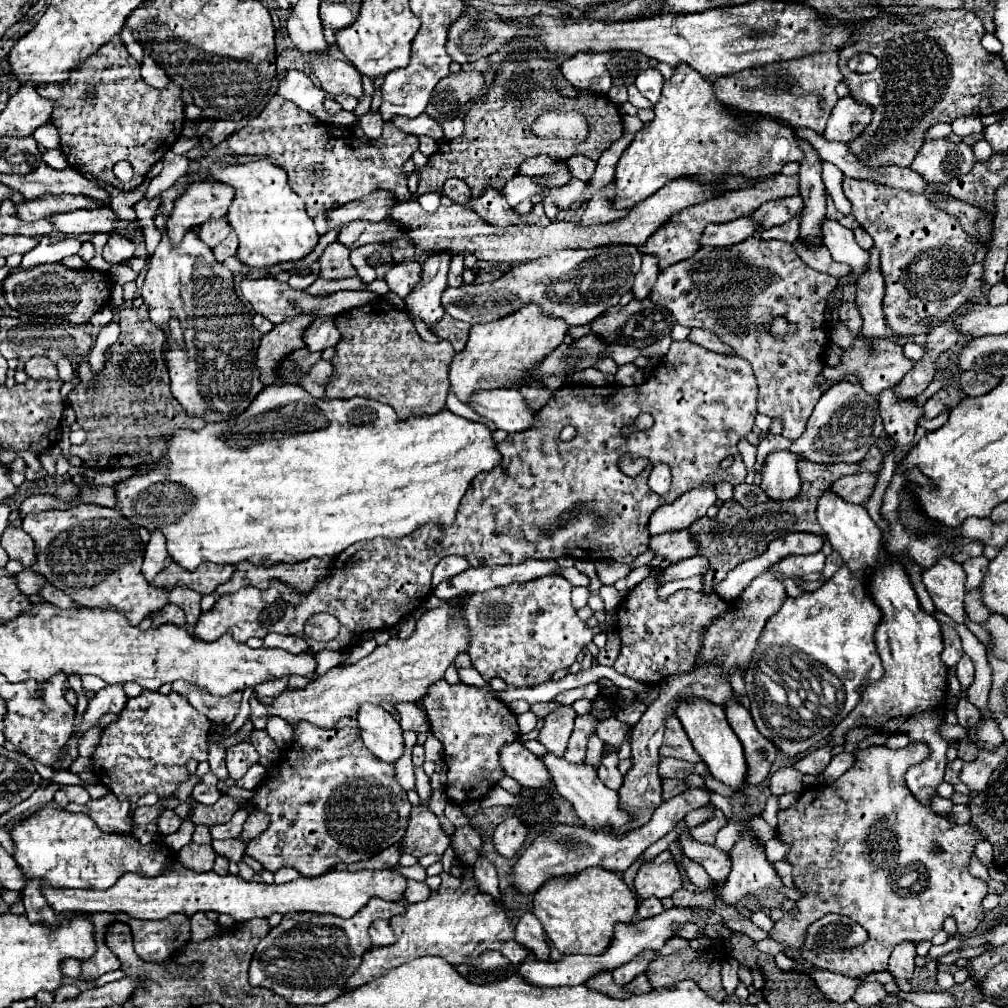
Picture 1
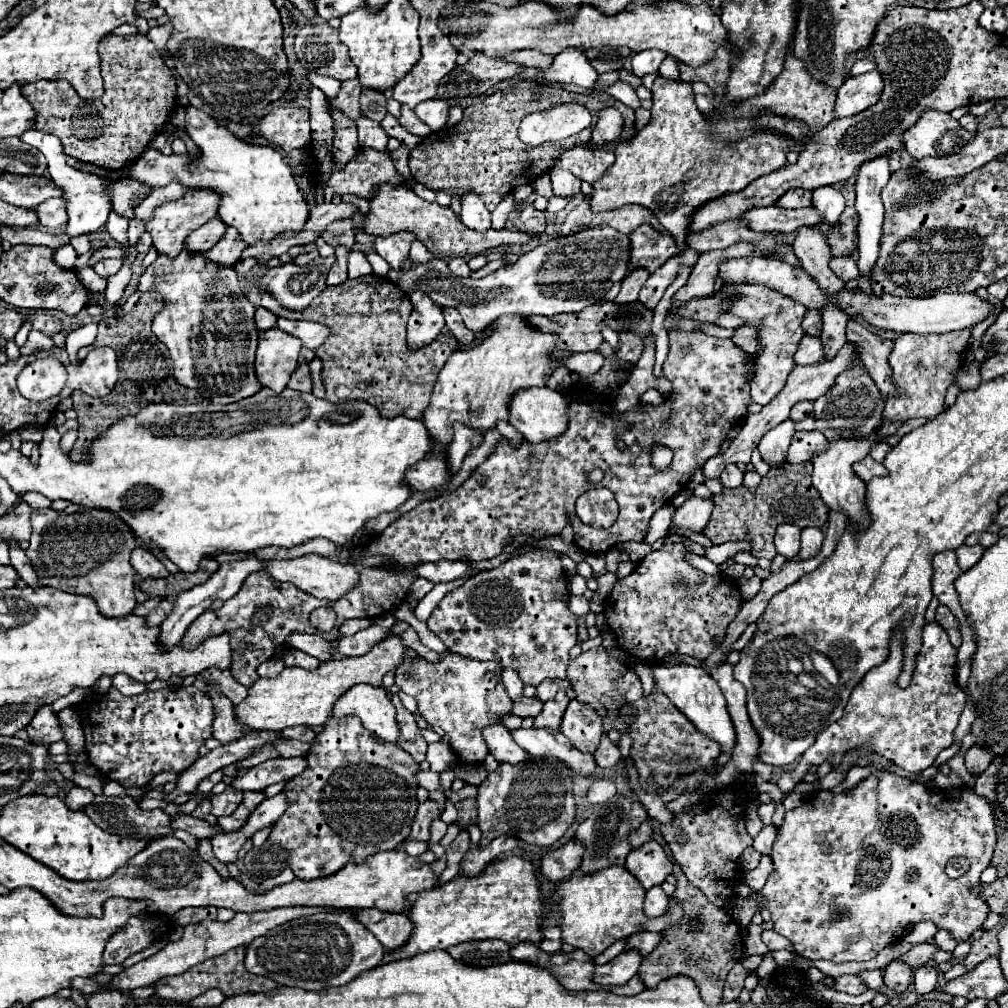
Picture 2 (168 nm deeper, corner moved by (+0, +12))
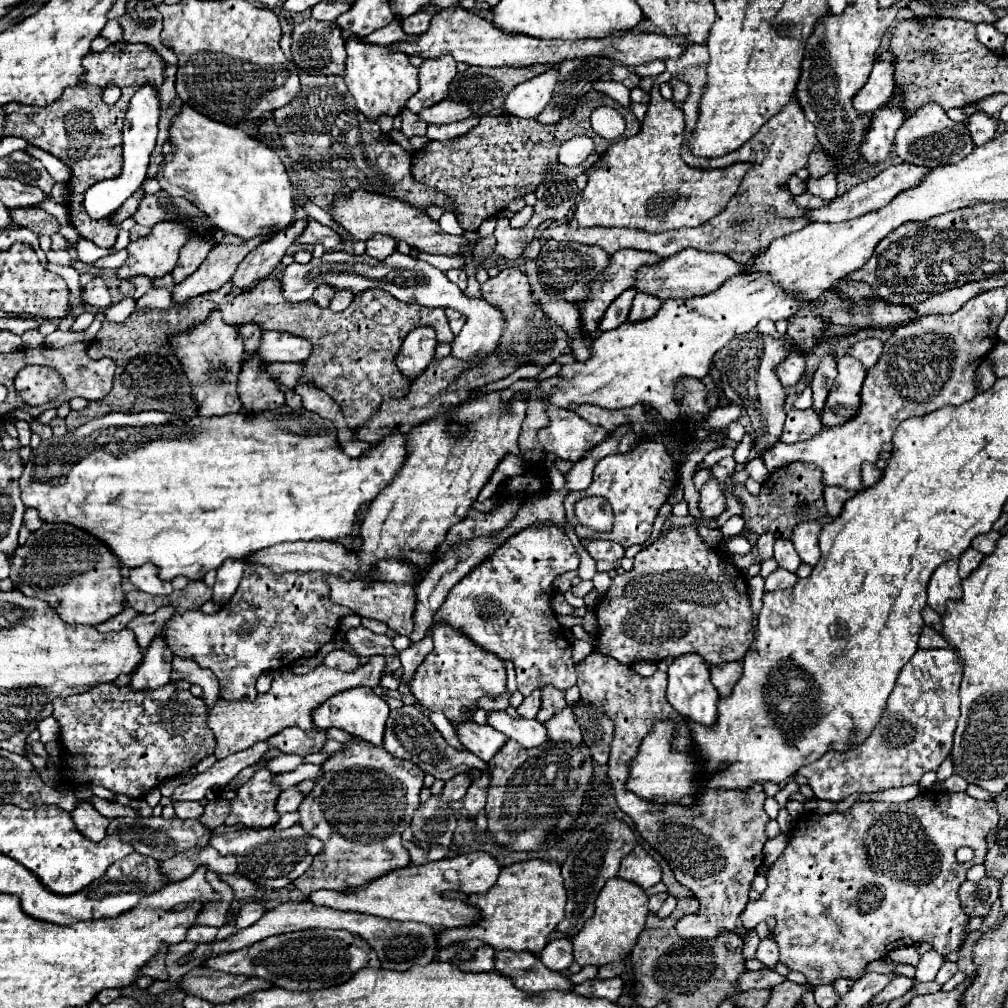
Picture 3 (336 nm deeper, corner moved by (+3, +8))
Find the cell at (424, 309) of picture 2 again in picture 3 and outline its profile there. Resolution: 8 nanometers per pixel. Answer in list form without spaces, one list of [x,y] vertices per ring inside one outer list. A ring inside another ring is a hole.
[[[418,326],[402,342],[402,348],[396,356],[396,366],[404,376],[414,380],[434,358],[436,332],[432,326]]]

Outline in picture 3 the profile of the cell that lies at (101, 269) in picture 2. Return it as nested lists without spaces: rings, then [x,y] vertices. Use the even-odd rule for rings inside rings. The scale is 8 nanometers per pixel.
[[[102,276],[94,278],[90,284],[86,284],[86,294],[84,300],[96,308],[106,308],[112,304],[110,300],[110,288]]]

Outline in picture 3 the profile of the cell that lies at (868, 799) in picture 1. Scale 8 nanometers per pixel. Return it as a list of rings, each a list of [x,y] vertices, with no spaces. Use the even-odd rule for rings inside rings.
[[[966,792],[946,793],[940,798],[934,794],[920,794],[908,802],[902,804],[886,804],[886,802],[854,802],[848,810],[844,812],[830,812],[830,814],[818,814],[818,812],[806,812],[802,814],[790,834],[788,846],[782,852],[782,856],[770,866],[768,870],[768,888],[760,894],[758,900],[750,900],[744,908],[744,912],[740,914],[740,920],[744,926],[748,926],[748,916],[752,916],[752,929],[767,918],[776,918],[776,928],[774,928],[774,940],[778,942],[780,951],[779,961],[784,962],[790,970],[802,972],[806,976],[806,980],[812,986],[820,986],[820,984],[832,984],[836,978],[850,978],[850,980],[858,980],[864,974],[864,966],[872,960],[880,960],[884,958],[888,952],[892,952],[894,948],[900,946],[912,946],[918,942],[930,942],[932,948],[946,956],[950,952],[958,952],[960,946],[964,944],[966,938],[966,928],[968,928],[968,916],[964,914],[962,906],[960,906],[960,898],[958,898],[958,888],[960,884],[966,880],[966,872],[976,866],[982,864],[986,858],[986,836],[988,832],[998,824],[998,812],[992,800],[977,800],[966,794]],[[960,846],[970,846],[974,850],[974,860],[968,864],[958,864],[954,854]]]

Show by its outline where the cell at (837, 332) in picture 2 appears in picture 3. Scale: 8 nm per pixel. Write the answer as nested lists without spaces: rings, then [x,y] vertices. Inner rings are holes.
[[[832,352],[824,354],[820,366],[814,372],[814,380],[812,380],[812,398],[814,398],[814,408],[816,412],[820,412],[820,408],[824,406],[824,400],[828,396],[828,390],[832,386],[832,380],[836,378],[836,356]]]

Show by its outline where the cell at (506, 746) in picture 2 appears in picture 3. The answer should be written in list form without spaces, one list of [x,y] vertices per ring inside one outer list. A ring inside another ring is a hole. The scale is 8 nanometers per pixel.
[[[476,722],[458,724],[458,738],[466,750],[474,752],[484,762],[490,762],[508,740],[502,732],[496,732],[490,724],[480,726]]]

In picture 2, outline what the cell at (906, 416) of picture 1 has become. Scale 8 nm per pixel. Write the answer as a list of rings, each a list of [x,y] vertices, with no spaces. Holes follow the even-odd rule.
[[[853,318],[847,324],[847,342],[855,344],[861,362],[865,364],[867,372],[875,380],[881,394],[893,396],[895,394],[895,384],[891,382],[891,368],[887,364],[893,342],[891,340],[885,342],[883,338],[879,338],[869,328],[855,322]]]

